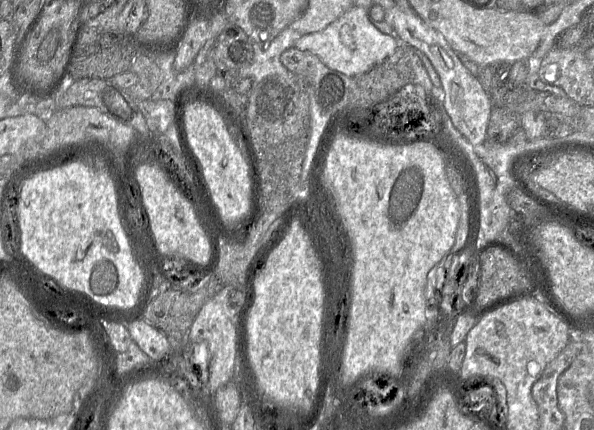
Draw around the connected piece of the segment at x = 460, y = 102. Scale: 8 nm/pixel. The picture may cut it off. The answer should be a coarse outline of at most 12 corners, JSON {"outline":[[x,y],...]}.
{"outline":[[395,5],[384,21],[430,60],[454,126],[484,143],[493,101],[444,36]]}

